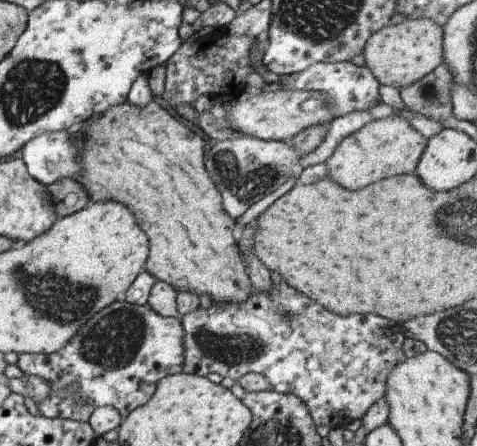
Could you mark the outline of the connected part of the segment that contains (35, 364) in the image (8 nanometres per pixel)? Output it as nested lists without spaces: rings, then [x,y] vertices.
[[[125,299],[114,301],[108,307],[102,309],[94,315],[94,317],[90,317],[84,325],[78,330],[75,331],[72,339],[62,347],[62,349],[58,349],[51,354],[29,354],[29,353],[21,353],[18,354],[17,366],[25,373],[26,375],[36,375],[36,377],[42,377],[44,381],[48,381],[50,385],[53,386],[55,392],[60,389],[74,387],[75,385],[79,386],[80,390],[84,393],[83,398],[90,399],[95,407],[98,406],[112,406],[118,413],[120,413],[121,418],[123,420],[128,417],[129,413],[132,413],[133,409],[136,409],[138,406],[144,405],[144,403],[148,403],[154,392],[156,391],[156,385],[158,385],[158,381],[160,379],[164,379],[164,377],[172,374],[182,373],[182,368],[184,367],[184,331],[183,325],[181,323],[180,318],[177,317],[164,317],[160,315],[160,313],[156,313],[154,309],[151,309],[149,303],[144,305],[136,305],[132,303],[128,303]]]

